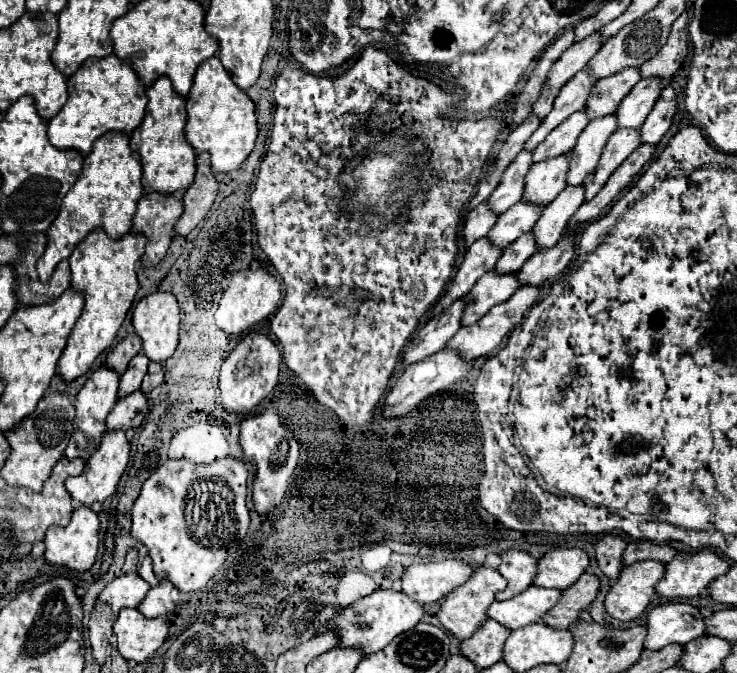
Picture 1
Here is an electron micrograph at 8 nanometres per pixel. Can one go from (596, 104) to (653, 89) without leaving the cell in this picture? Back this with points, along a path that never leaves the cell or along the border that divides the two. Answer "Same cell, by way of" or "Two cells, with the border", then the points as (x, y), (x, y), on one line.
Two cells, with the border (614, 115), (617, 105), (620, 105), (621, 101), (625, 98), (625, 93), (628, 93), (629, 89), (632, 89), (633, 85), (636, 85), (641, 79)

